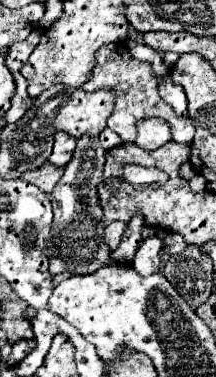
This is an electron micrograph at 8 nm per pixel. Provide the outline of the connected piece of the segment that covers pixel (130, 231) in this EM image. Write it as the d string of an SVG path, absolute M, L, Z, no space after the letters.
M141 215L131 217L129 227L127 227L127 233L123 235L119 247L111 253L117 263L131 263L131 261L133 261L135 251L139 248L139 241L142 240L142 227L143 217L141 217Z

